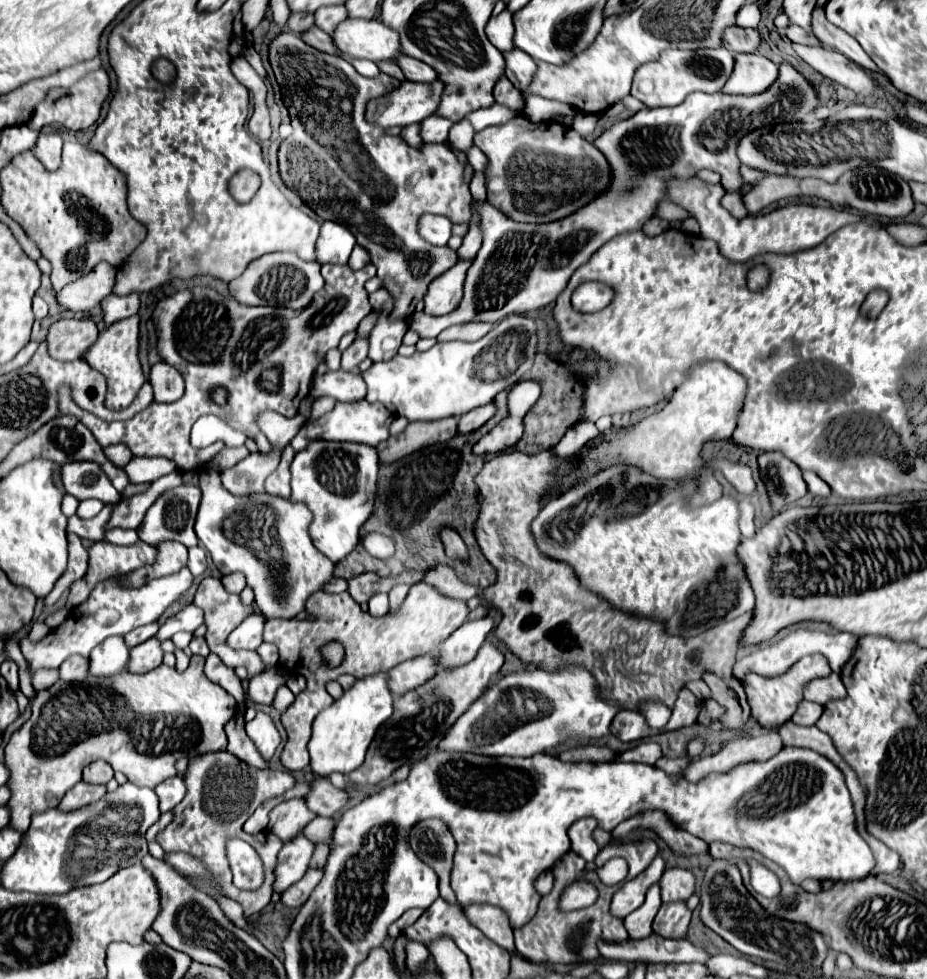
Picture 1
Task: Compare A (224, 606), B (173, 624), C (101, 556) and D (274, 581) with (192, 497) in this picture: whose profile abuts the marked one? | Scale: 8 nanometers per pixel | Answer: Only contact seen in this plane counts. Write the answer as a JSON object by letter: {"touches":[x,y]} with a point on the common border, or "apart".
{"A":"apart","B":"apart","C":{"touches":[146,542]},"D":{"touches":[196,515]}}

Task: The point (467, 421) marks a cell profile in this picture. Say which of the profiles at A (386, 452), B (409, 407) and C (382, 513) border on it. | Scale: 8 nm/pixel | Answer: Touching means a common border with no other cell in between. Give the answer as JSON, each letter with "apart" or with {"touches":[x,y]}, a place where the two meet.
{"A":{"touches":[456,426]},"B":{"touches":[474,409]},"C":{"touches":[477,429]}}

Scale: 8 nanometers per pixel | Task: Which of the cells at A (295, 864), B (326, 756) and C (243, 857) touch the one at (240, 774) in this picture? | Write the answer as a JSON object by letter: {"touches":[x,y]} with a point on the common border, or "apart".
{"A":{"touches":[275,867]},"B":"apart","C":{"touches":[233,870]}}

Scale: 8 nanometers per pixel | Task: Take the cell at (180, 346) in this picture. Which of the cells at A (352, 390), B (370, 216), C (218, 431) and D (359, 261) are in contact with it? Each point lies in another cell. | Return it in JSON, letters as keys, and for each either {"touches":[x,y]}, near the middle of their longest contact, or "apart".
{"A":{"touches":[311,383]},"B":{"touches":[375,266]},"C":{"touches":[218,440]},"D":{"touches":[357,269]}}

